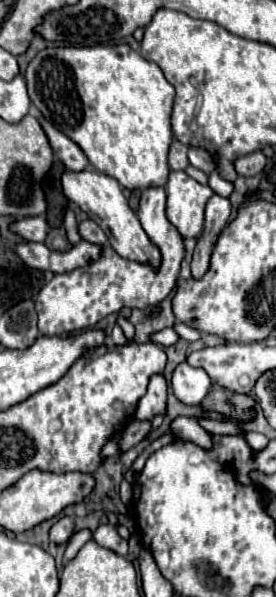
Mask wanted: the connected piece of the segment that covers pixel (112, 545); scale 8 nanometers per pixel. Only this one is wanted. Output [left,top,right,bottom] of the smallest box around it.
[92,524,128,556]

